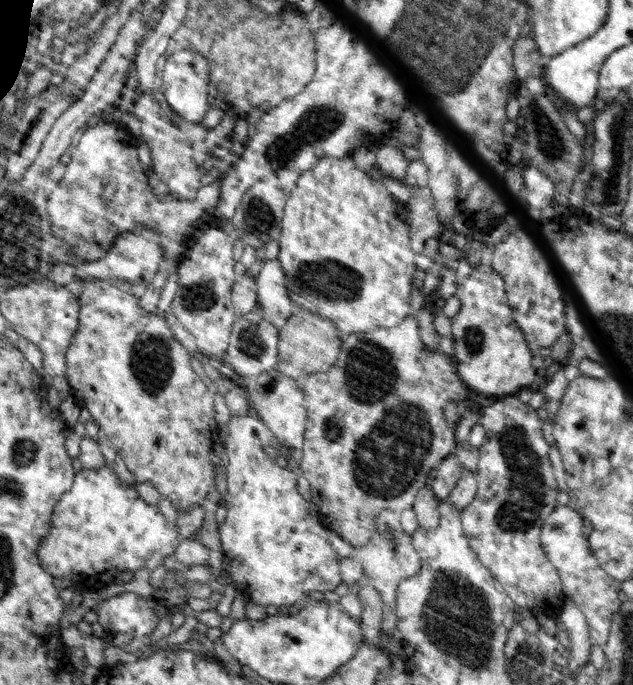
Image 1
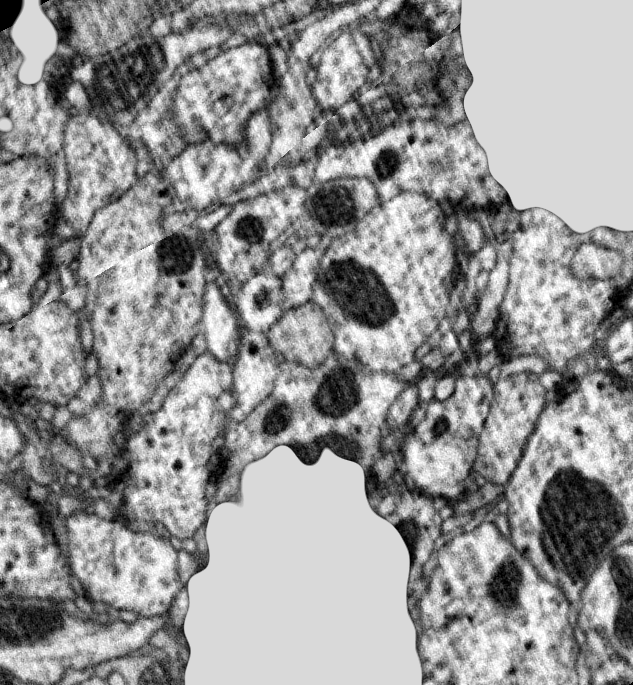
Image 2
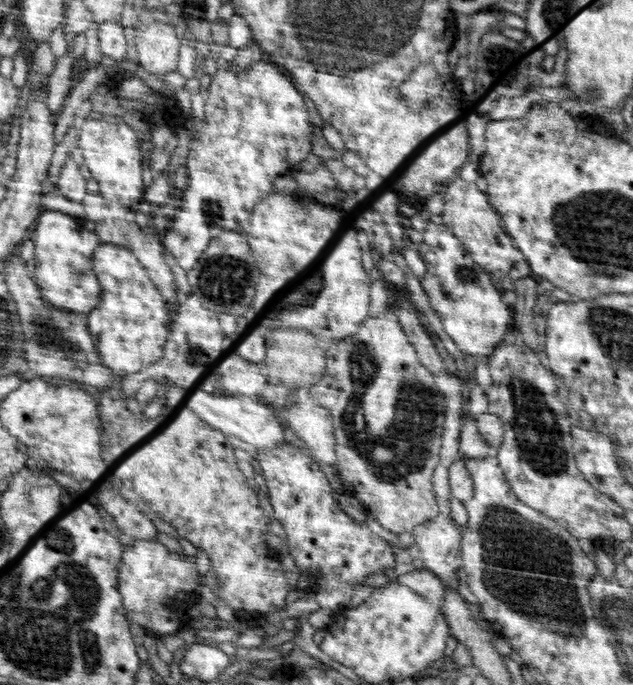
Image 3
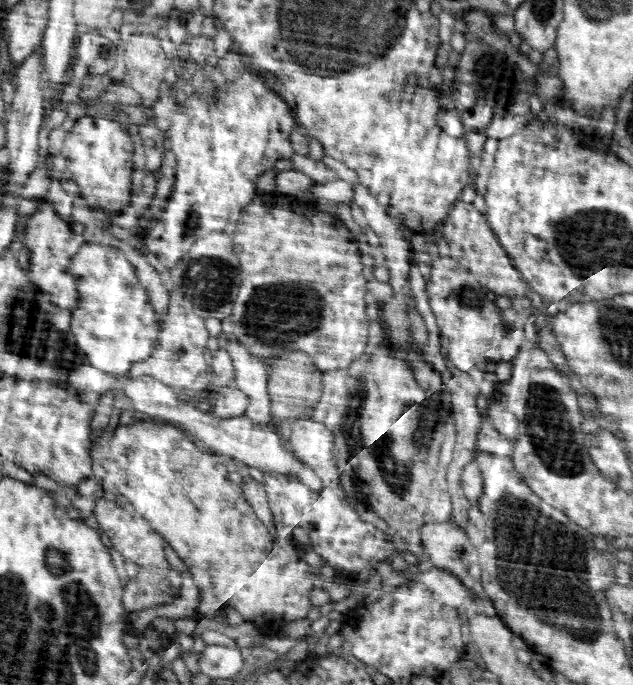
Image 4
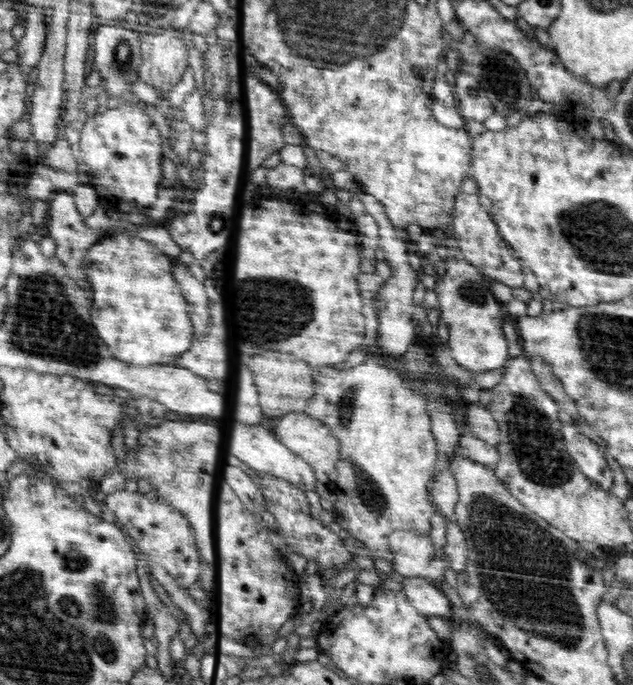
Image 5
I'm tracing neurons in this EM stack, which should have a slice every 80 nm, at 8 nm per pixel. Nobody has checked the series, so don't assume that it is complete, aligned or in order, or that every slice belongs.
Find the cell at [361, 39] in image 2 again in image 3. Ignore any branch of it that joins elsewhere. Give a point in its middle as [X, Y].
[111, 152]

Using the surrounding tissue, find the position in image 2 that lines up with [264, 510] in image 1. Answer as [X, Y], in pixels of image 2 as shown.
[177, 437]

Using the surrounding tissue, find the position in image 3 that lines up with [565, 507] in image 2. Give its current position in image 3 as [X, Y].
[584, 235]

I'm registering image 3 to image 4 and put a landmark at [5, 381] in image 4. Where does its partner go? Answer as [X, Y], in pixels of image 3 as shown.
[22, 381]

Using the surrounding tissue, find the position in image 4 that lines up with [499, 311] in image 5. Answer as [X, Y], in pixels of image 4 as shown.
[496, 319]

